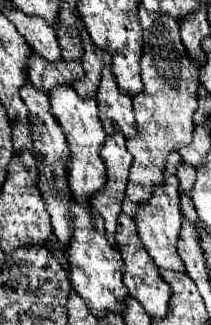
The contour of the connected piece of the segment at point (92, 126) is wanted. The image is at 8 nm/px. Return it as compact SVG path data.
M57 85L49 93L51 97L51 111L53 117L61 123L61 129L65 133L65 139L69 143L69 187L77 203L87 203L93 193L101 191L107 181L107 171L105 163L99 157L99 149L105 141L105 131L99 119L99 109L93 97L81 97L77 91L73 91L71 85Z

